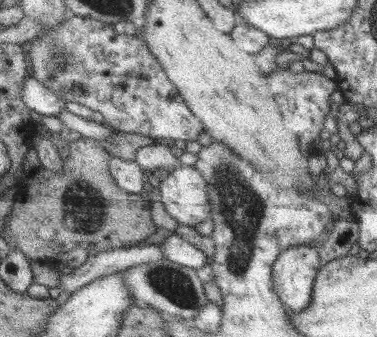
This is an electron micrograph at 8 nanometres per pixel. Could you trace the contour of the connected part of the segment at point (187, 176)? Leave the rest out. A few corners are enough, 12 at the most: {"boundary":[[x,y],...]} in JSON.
{"boundary":[[178,165],[159,185],[180,224],[212,217],[208,183],[196,166]]}

